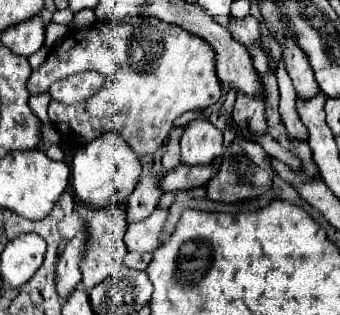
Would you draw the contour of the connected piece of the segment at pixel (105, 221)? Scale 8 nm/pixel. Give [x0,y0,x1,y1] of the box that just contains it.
[80,204,126,290]

